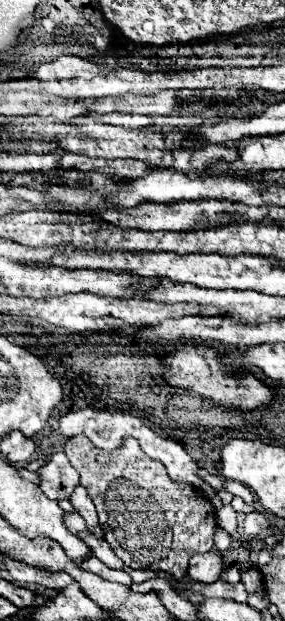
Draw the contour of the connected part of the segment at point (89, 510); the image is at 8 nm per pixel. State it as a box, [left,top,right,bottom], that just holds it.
[69,486,103,536]

